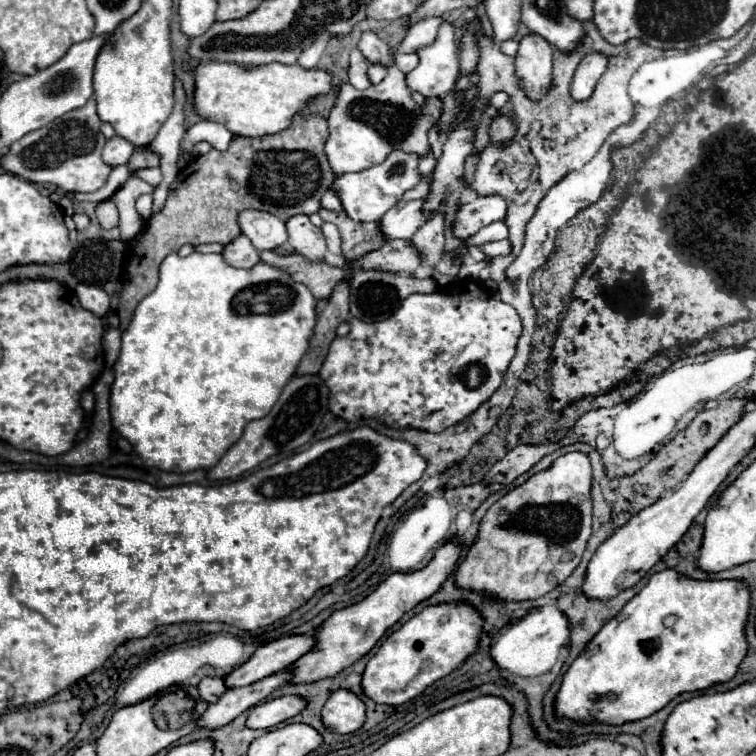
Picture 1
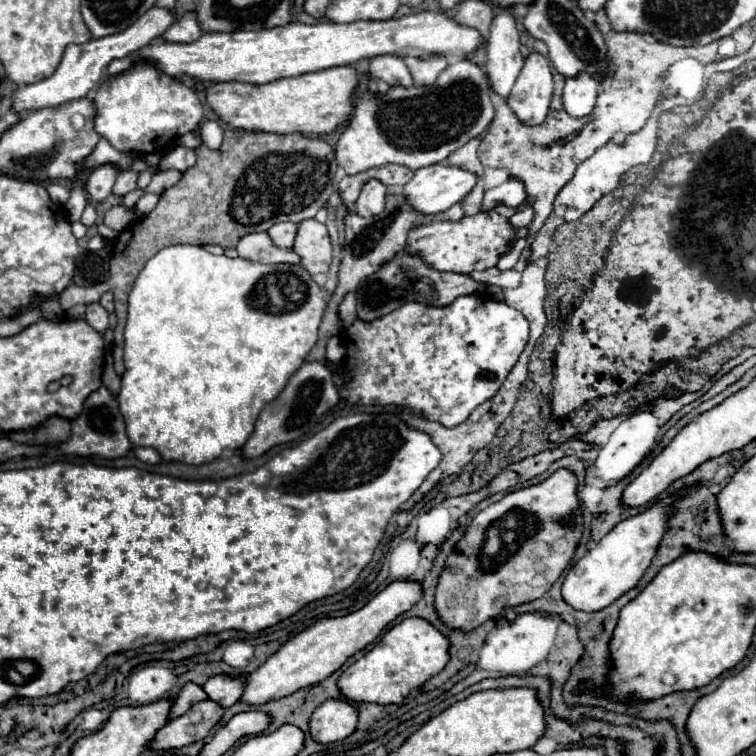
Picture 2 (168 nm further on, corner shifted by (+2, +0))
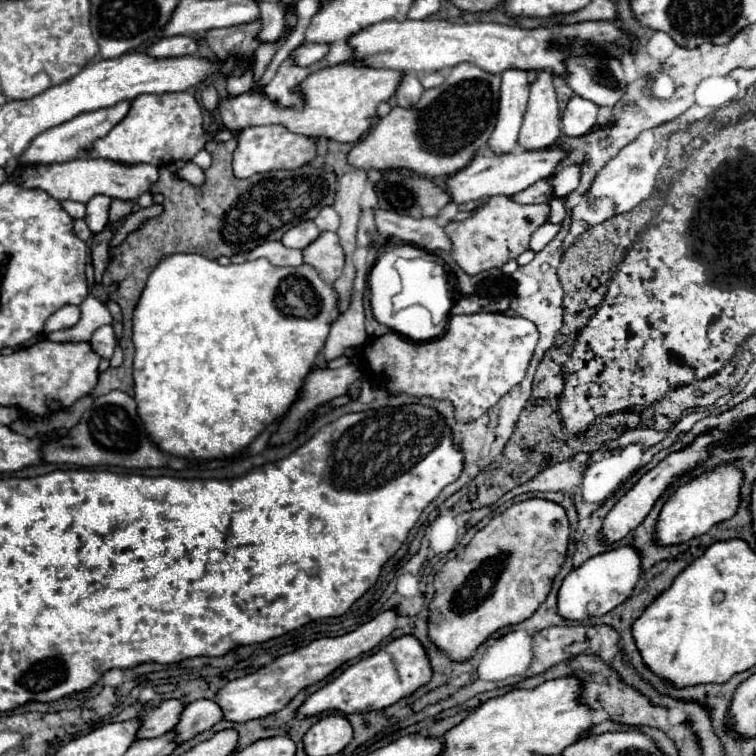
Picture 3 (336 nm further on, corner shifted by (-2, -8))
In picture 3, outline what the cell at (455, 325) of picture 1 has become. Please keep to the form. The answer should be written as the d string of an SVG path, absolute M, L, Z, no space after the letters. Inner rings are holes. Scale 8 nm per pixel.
M475 312L465 316L451 316L449 330L427 342L411 342L397 332L387 332L383 336L371 338L371 354L369 368L383 382L391 396L409 394L409 396L431 396L435 400L449 400L455 408L455 422L465 424L483 416L489 408L493 408L503 394L507 394L513 386L517 386L527 372L529 360L537 346L539 332L531 320L519 316L505 316L497 312Z

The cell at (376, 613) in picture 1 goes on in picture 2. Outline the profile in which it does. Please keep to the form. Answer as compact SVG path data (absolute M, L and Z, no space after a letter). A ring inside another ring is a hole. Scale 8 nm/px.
M391 582L383 592L379 592L371 602L367 602L361 610L351 612L339 618L321 618L311 624L307 630L285 642L275 654L271 654L255 672L245 678L245 690L241 702L251 706L261 706L271 700L279 700L289 696L301 688L313 686L329 678L335 670L339 670L349 656L363 650L371 644L397 616L407 612L419 598L423 596L423 588L419 582Z

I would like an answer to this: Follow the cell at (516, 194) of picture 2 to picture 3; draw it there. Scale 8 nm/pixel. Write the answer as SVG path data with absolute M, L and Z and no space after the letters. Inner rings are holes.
M539 180L533 186L521 190L519 194L511 196L519 204L539 204L539 202L549 202L551 200L551 186L547 180Z

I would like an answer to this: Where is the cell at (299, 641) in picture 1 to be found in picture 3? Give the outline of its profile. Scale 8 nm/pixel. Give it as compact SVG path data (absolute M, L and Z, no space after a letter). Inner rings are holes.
M201 698L197 702L187 704L187 708L181 714L181 722L175 726L177 740L185 742L205 730L209 730L213 724L223 720L223 710L215 700Z

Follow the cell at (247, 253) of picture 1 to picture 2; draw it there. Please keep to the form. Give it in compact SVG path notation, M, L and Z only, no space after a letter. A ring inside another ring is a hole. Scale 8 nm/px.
M267 232L247 234L237 244L237 252L241 258L249 258L249 260L255 260L261 264L277 264L277 262L299 264L297 254L293 250L281 250L281 248L273 246L273 240L269 238Z

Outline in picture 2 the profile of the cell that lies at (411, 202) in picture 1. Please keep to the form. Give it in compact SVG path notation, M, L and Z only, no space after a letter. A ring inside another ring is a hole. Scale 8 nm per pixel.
M433 164L417 170L413 180L403 188L403 194L417 212L437 214L461 202L477 182L479 176L471 170L449 164Z

